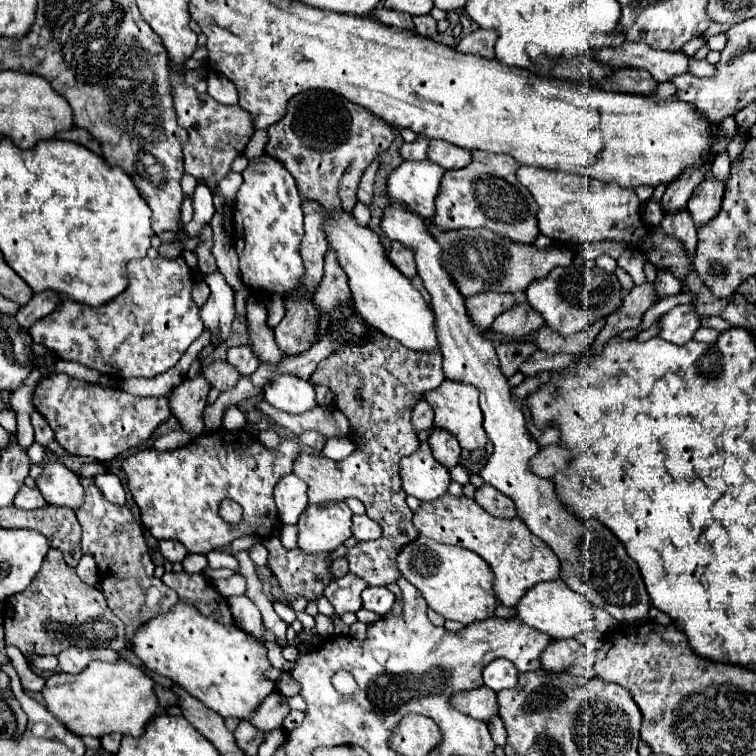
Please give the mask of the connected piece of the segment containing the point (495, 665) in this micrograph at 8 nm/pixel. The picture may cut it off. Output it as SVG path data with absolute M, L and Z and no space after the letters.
M494 660L484 668L484 684L494 692L516 686L518 670L508 660Z

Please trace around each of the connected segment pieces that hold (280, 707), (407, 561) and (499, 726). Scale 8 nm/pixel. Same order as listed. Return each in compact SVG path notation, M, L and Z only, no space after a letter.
M274 692L274 694L266 696L266 700L250 714L248 722L252 726L256 726L260 732L268 732L268 730L280 728L280 724L288 712L290 712L290 708L282 702L280 692Z
M418 536L400 550L396 562L400 574L420 590L428 608L442 614L446 620L472 624L476 620L486 620L494 614L496 608L496 598L492 594L494 574L478 554L472 554L472 550L440 544L426 536Z
M492 718L488 722L488 728L490 728L490 734L492 734L492 740L496 746L504 748L506 746L506 730L504 730L504 724L500 718Z

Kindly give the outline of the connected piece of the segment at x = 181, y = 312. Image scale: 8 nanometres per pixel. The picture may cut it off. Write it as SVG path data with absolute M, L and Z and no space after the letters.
M140 258L128 262L128 288L104 306L84 306L72 300L62 300L56 312L36 322L28 332L36 344L46 346L60 360L72 360L102 374L118 374L122 378L130 376L158 376L178 364L186 348L204 332L200 322L198 306L192 302L194 276L184 258Z

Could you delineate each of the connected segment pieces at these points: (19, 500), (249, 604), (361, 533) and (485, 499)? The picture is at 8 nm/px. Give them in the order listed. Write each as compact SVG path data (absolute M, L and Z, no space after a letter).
M22 486L20 492L14 498L14 506L16 508L24 508L24 510L34 510L34 508L40 508L44 504L46 504L46 500L42 498L42 494L40 494L38 488Z
M230 596L226 600L228 600L228 606L232 610L234 624L240 626L244 632L252 632L254 638L258 638L260 644L264 644L262 616L260 616L260 610L254 606L254 602L248 600L246 596Z
M366 514L352 516L352 532L354 532L354 538L358 538L362 542L364 540L376 540L382 534L380 526L374 520L370 520Z
M484 484L476 492L476 502L480 506L484 506L484 510L488 510L488 514L492 514L492 516L498 516L498 518L514 518L516 516L514 502L500 490L492 488L490 484Z

